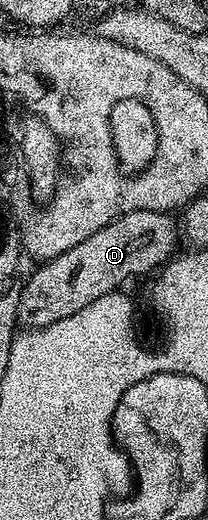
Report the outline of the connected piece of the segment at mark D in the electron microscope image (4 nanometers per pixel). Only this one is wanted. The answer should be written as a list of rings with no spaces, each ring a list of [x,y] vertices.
[[[139,210],[123,214],[103,226],[103,230],[95,230],[87,242],[79,242],[79,246],[67,250],[58,260],[42,263],[21,289],[19,312],[23,320],[25,316],[26,325],[53,324],[95,302],[95,298],[118,291],[124,280],[132,281],[138,275],[136,272],[144,266],[145,260],[160,265],[161,256],[167,255],[179,241],[179,224],[173,219],[167,212]]]

